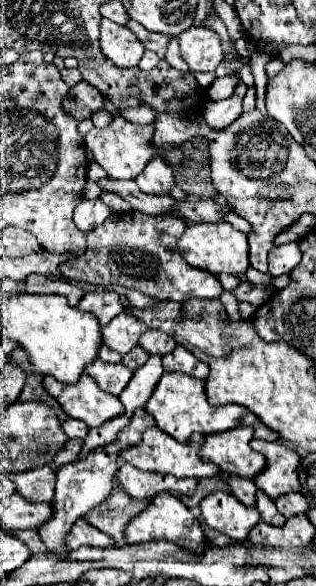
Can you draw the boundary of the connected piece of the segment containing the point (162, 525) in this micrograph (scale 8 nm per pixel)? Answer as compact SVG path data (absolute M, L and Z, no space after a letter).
M160 493L154 497L154 501L148 505L148 509L132 519L125 529L126 544L136 544L151 540L167 540L178 546L200 554L208 545L208 537L204 535L200 521L190 513L190 509L170 493Z

